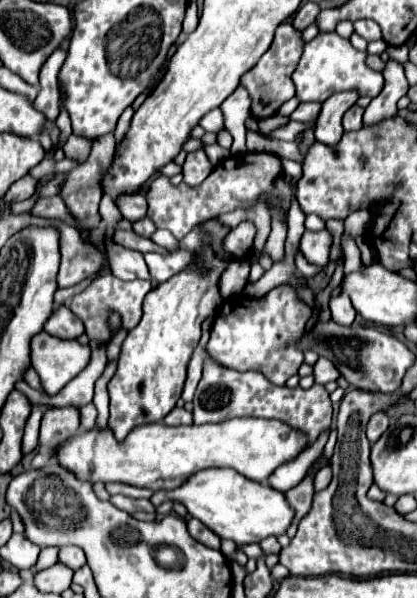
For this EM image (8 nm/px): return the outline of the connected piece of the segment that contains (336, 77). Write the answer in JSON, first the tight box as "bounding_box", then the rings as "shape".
{"bounding_box":[293,31,383,103],"shape":[[[336,31],[319,33],[305,44],[301,63],[297,65],[297,71],[293,73],[293,83],[297,89],[299,101],[323,103],[331,95],[342,91],[357,91],[359,95],[367,95],[371,99],[377,97],[383,89],[383,75],[367,67],[366,57],[366,50],[356,50],[349,39],[341,37]]]}

